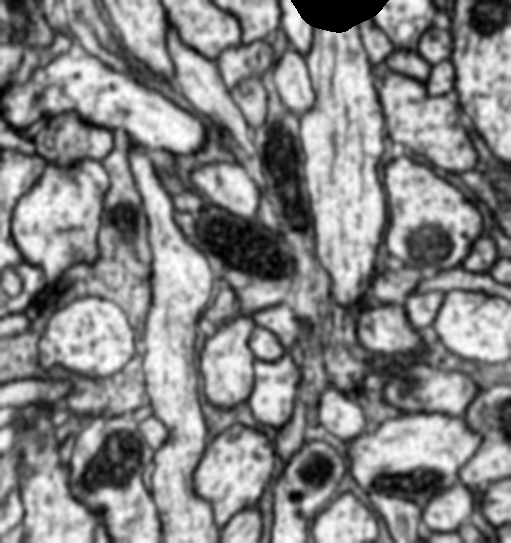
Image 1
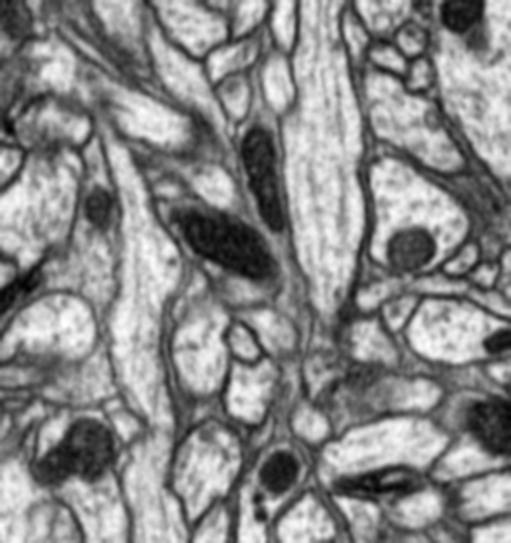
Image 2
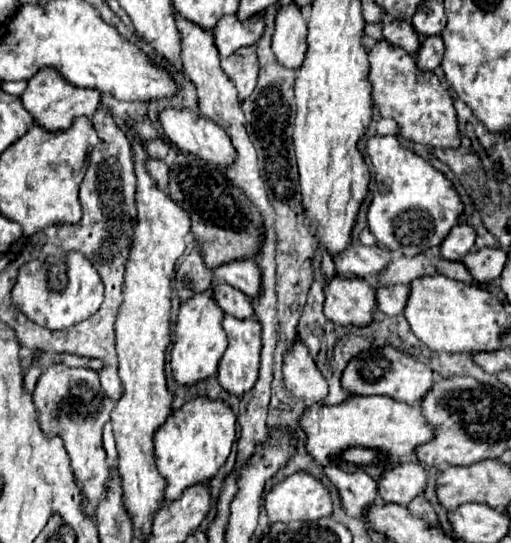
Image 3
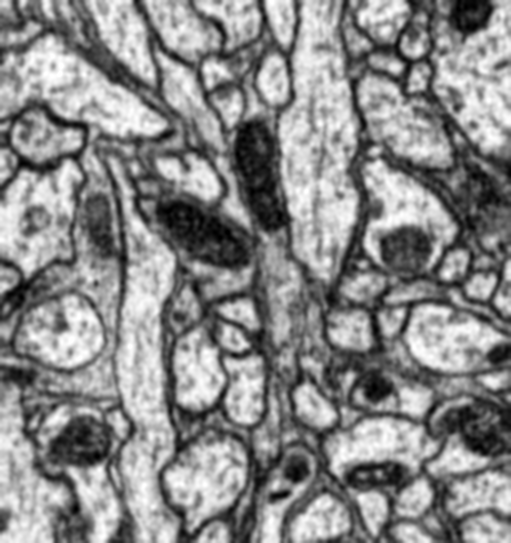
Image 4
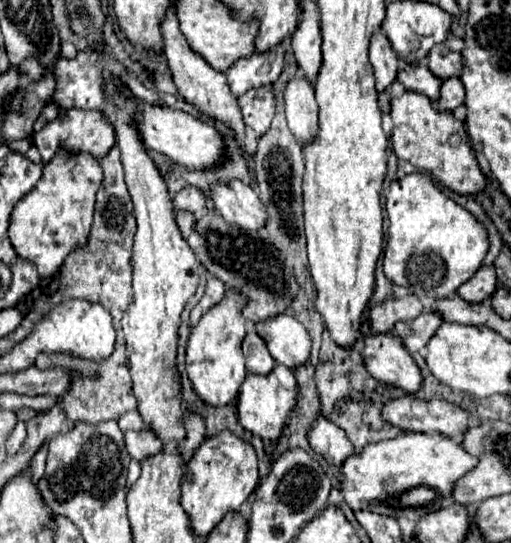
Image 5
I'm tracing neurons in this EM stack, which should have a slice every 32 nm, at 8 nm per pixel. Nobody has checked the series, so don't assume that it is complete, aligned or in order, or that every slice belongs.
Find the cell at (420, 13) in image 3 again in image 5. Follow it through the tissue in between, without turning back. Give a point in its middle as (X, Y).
(444, 63)

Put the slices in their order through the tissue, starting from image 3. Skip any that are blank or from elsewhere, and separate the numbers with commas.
3, 4, 1, 2, 5

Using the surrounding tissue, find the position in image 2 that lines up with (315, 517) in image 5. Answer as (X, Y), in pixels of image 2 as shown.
(294, 500)

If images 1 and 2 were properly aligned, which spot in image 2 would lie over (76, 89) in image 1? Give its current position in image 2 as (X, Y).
(51, 73)

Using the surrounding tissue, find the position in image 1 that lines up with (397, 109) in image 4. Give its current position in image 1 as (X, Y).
(416, 110)

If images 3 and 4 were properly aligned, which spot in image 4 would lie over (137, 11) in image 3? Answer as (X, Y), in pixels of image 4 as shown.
(119, 49)

